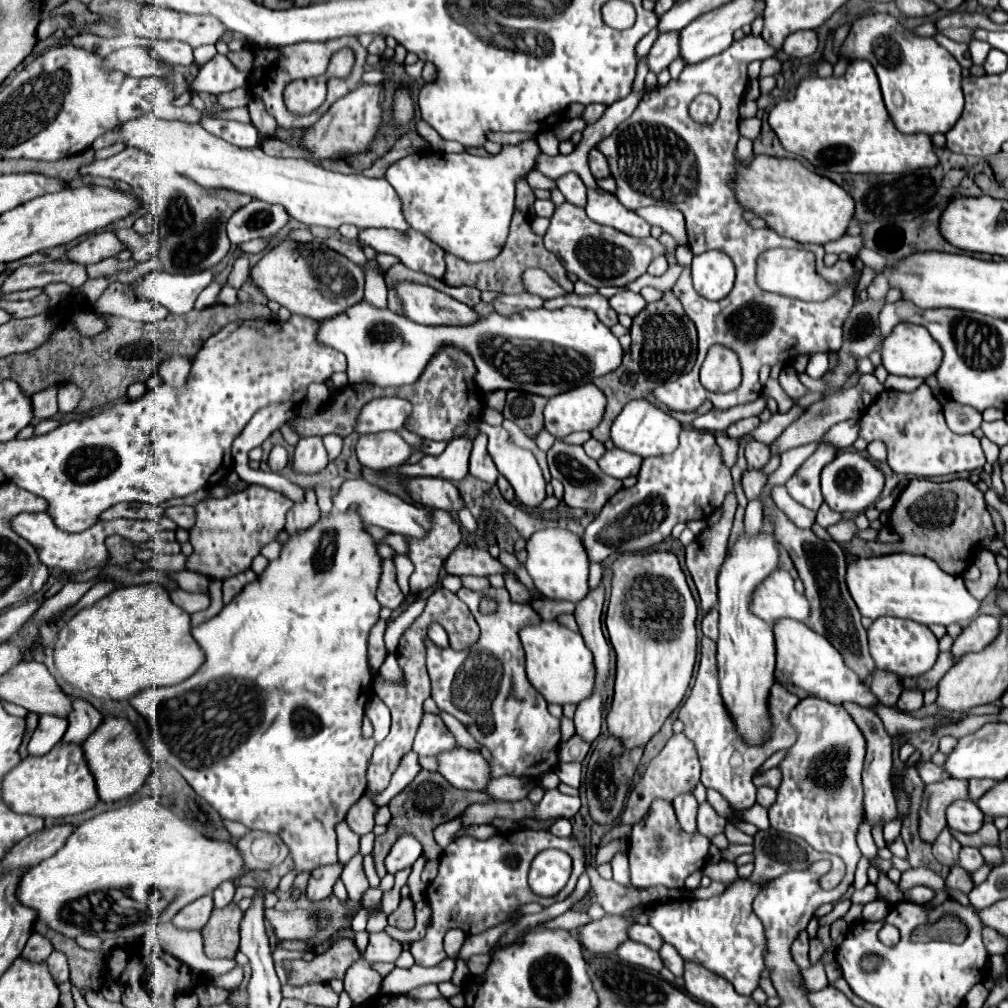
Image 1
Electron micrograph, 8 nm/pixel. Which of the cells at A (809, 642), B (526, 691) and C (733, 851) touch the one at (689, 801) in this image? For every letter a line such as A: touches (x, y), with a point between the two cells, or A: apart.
A: apart
B: apart
C: apart

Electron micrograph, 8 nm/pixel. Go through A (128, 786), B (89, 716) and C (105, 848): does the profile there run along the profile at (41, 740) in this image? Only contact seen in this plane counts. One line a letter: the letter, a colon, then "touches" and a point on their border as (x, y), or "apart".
A: apart
B: touches (66, 729)
C: apart

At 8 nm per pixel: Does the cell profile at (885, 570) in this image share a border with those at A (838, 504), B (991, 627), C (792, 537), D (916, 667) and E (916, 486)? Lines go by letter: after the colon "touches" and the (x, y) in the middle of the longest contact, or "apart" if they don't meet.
A: apart
B: touches (973, 619)
C: touches (850, 594)
D: touches (902, 618)
E: touches (934, 561)

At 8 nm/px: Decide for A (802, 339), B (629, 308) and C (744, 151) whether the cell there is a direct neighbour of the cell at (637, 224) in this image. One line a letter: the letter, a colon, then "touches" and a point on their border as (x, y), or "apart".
A: touches (623, 204)
B: apart
C: apart

